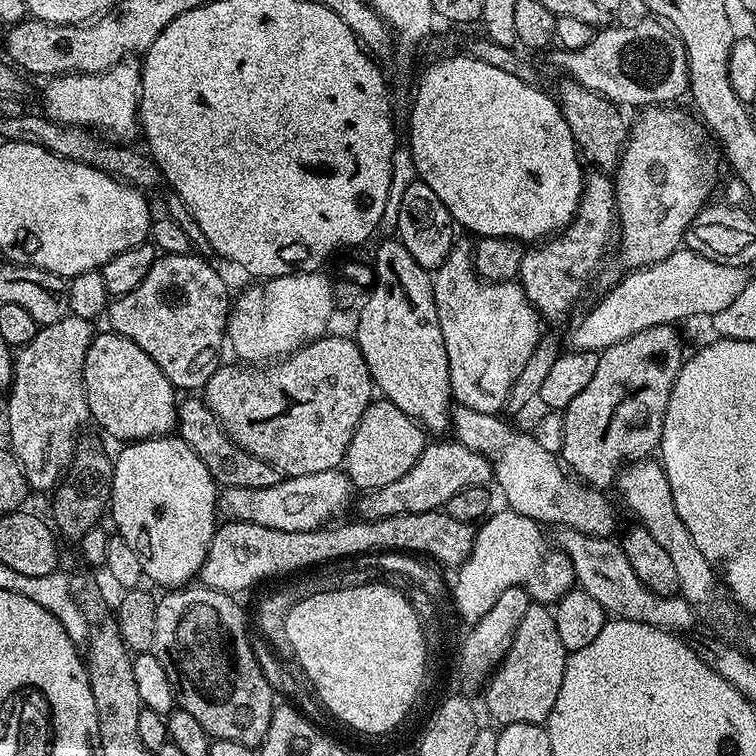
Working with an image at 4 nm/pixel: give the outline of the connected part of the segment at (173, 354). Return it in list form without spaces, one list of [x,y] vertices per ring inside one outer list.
[[[199,254],[186,256],[157,255],[146,278],[130,290],[130,294],[115,297],[108,304],[106,319],[108,318],[111,331],[120,336],[130,338],[134,346],[146,350],[150,358],[154,358],[156,365],[166,374],[172,387],[177,390],[203,389],[206,381],[221,367],[220,347],[225,347],[228,331],[228,313],[230,311],[230,296],[224,280],[208,265],[209,261]]]

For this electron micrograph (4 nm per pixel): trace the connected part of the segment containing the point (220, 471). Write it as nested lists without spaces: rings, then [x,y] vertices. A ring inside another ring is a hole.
[[[192,394],[189,400],[181,399],[176,410],[176,428],[180,439],[202,458],[206,470],[210,470],[212,479],[217,485],[246,486],[247,488],[265,488],[274,486],[282,479],[282,474],[270,462],[250,454],[246,449],[239,448],[228,436],[228,432],[218,422],[218,418],[210,410],[210,406],[199,395]]]

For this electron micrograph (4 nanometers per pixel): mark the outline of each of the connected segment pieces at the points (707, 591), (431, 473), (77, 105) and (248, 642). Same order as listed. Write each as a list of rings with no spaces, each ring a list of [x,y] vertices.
[[[656,458],[631,461],[621,467],[618,473],[618,488],[619,484],[620,496],[624,499],[625,506],[640,519],[637,520],[639,527],[650,530],[650,534],[654,534],[654,542],[658,542],[658,546],[662,546],[662,550],[666,550],[666,554],[670,554],[671,560],[674,561],[674,570],[678,573],[679,595],[683,596],[685,602],[693,609],[695,619],[700,622],[705,620],[716,631],[713,633],[717,637],[731,637],[732,626],[727,614],[722,612],[722,606],[716,598],[717,569],[706,558],[706,554],[702,554],[702,550],[698,550],[694,538],[690,538],[690,530],[686,530],[686,522],[682,522],[682,518],[678,518],[678,510],[674,510],[674,494],[670,494],[670,482],[664,473],[664,465]]]
[[[459,442],[452,444],[425,443],[420,460],[402,478],[390,482],[390,486],[371,489],[360,500],[361,517],[370,520],[381,520],[387,516],[405,516],[419,512],[435,512],[443,509],[458,490],[466,490],[470,486],[479,488],[491,485],[492,461],[480,452],[475,452]]]
[[[121,62],[107,72],[65,73],[51,77],[45,84],[42,102],[43,115],[55,122],[83,126],[91,130],[104,130],[105,137],[116,142],[128,142],[138,132],[140,110],[141,65]]]
[[[188,586],[183,590],[168,590],[163,593],[156,602],[156,621],[154,622],[154,646],[152,651],[157,653],[164,661],[164,669],[172,683],[172,689],[176,691],[176,703],[186,710],[186,714],[194,714],[194,718],[201,724],[202,730],[212,740],[225,740],[226,742],[238,742],[247,748],[256,748],[266,738],[266,730],[270,730],[270,718],[272,711],[278,703],[277,697],[272,691],[270,682],[266,682],[266,674],[262,674],[262,666],[258,666],[258,658],[252,649],[253,637],[248,637],[248,620],[244,612],[235,604],[233,597],[227,592],[220,592],[217,588],[203,586]]]

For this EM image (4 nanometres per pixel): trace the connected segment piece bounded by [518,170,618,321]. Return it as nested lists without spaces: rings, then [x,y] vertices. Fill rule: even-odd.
[[[589,171],[584,178],[584,195],[578,202],[576,217],[567,228],[561,228],[551,238],[529,247],[521,258],[518,283],[532,307],[545,321],[562,319],[579,302],[600,259],[607,254],[611,244],[613,247],[617,232],[616,185],[613,177],[607,172]]]

